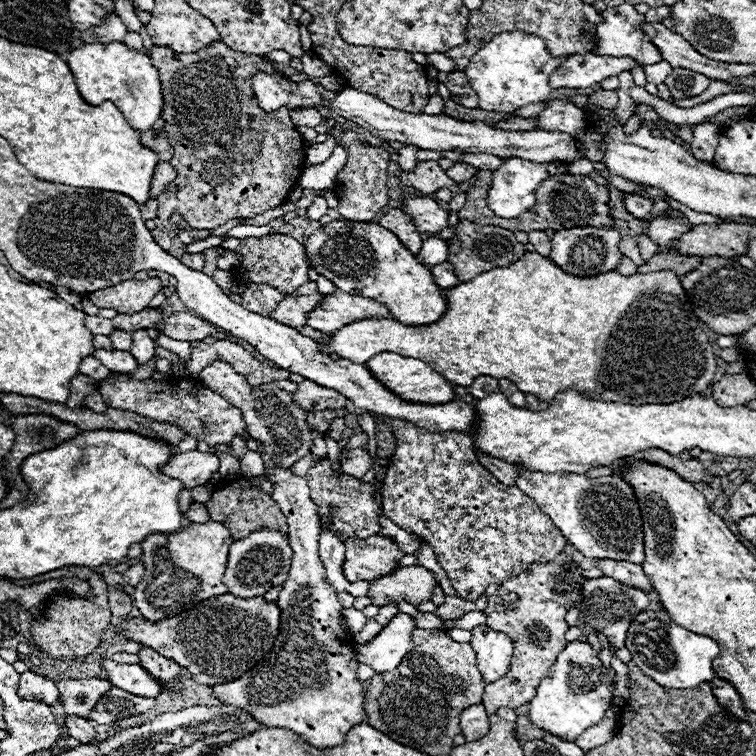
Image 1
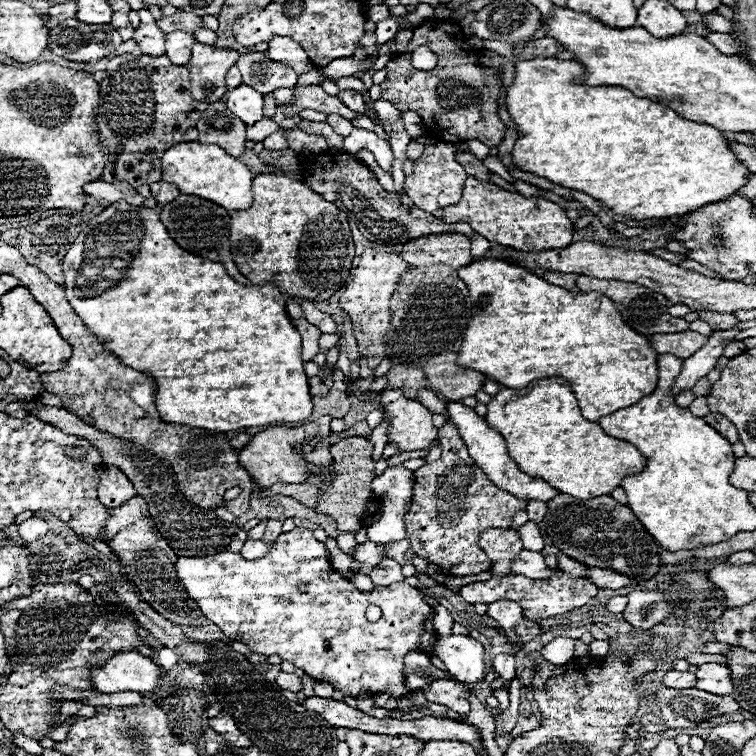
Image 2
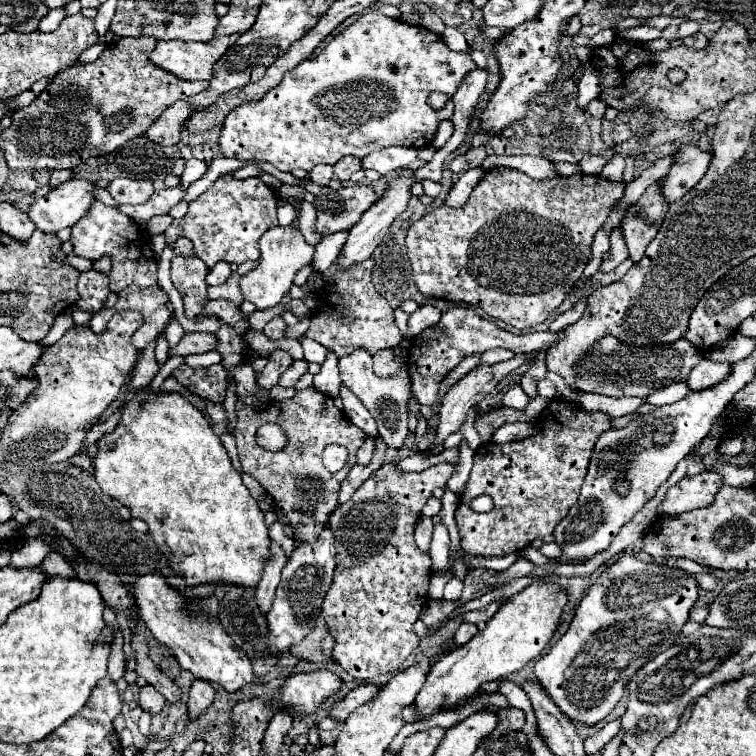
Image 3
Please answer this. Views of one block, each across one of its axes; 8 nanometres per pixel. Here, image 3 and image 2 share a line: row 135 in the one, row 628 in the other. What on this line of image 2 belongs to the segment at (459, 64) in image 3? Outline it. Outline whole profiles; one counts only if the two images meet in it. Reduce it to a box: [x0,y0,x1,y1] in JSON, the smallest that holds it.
[176,528,438,700]

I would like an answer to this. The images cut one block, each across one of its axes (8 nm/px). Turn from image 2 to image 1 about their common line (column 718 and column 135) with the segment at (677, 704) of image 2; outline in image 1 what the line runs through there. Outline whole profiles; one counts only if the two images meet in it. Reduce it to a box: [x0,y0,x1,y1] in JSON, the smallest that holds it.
[88,688,154,724]

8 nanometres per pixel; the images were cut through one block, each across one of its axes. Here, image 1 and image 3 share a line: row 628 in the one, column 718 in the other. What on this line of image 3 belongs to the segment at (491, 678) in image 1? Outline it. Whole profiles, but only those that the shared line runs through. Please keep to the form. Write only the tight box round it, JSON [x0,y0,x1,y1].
[658,470,722,516]

